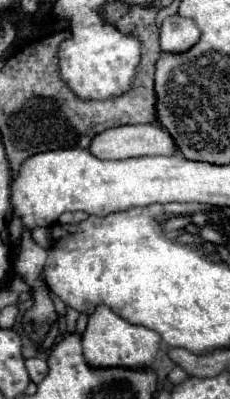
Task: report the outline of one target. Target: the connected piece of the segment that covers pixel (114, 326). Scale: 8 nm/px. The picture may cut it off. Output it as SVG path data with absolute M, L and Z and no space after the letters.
M99 305L95 313L89 315L89 323L83 333L83 353L91 367L151 367L159 343L161 335L157 331L151 331L143 325L129 325L125 319L111 313L111 309L105 305Z

